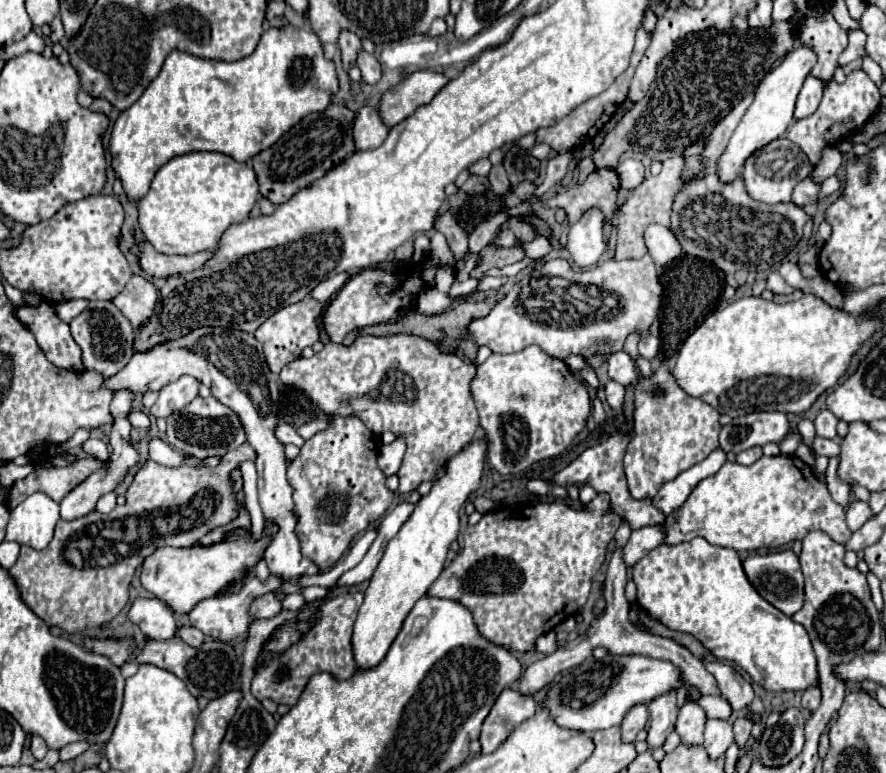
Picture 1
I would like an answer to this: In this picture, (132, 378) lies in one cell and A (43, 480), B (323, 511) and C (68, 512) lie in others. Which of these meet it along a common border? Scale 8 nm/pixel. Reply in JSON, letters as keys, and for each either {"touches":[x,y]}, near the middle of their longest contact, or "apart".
{"A":"apart","B":{"touches":[296,521]},"C":{"touches":[125,389]}}

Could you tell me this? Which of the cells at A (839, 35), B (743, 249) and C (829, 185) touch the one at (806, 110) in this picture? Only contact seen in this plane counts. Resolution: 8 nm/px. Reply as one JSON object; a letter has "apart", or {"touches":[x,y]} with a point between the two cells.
{"A":{"touches":[817,77]},"B":"apart","C":"apart"}

